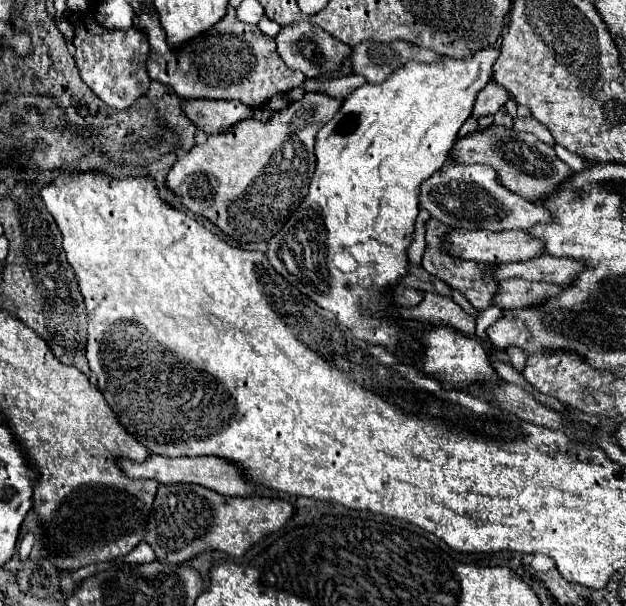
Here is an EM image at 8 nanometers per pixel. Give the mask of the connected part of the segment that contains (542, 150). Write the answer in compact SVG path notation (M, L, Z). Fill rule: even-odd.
M492 125L484 131L476 131L456 141L450 157L454 157L458 163L482 163L494 167L498 171L502 185L532 201L550 197L552 193L558 191L562 181L574 175L574 171L564 161L558 159L554 149L544 145L536 135L516 133L514 129L506 129L498 125Z

